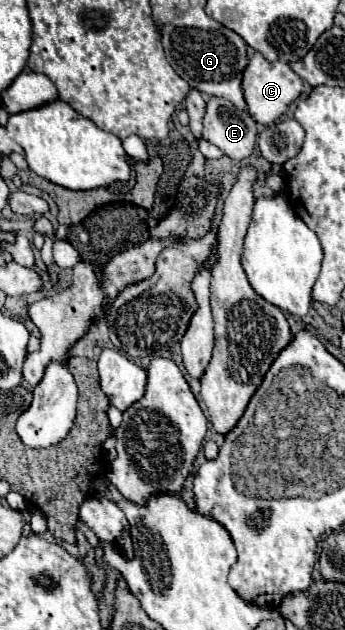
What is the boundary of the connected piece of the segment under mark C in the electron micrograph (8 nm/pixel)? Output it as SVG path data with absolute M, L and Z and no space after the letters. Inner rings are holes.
M251 52L249 66L245 66L243 70L241 88L251 118L263 126L269 126L277 122L287 112L289 104L301 96L303 80L291 70L287 62L267 62L259 52Z

